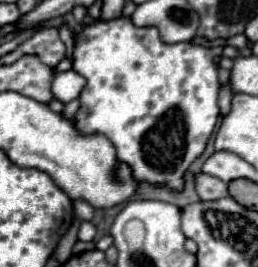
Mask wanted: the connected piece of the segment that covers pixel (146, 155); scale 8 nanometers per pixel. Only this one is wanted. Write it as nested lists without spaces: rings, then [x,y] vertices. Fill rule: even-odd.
[[[129,16],[83,26],[75,36],[73,50],[73,70],[87,80],[79,96],[81,108],[75,114],[77,130],[83,134],[99,132],[107,136],[117,150],[117,158],[133,168],[137,182],[167,184],[181,190],[183,172],[205,150],[219,118],[219,78],[215,66],[215,56],[219,56],[219,52],[221,48],[205,48],[197,42],[165,44],[157,28],[137,28]]]

